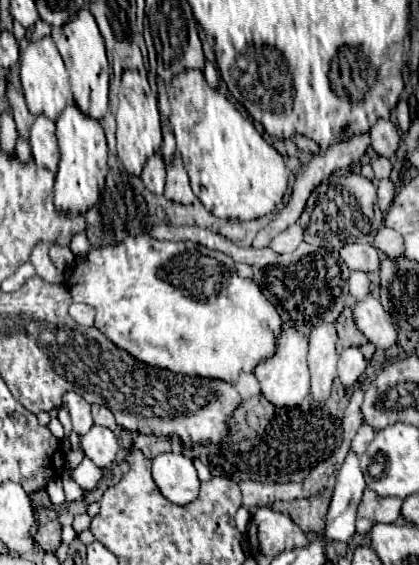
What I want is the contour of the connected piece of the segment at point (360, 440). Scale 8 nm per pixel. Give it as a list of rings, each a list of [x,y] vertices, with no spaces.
[[[362,424],[362,426],[360,426],[360,430],[358,430],[358,434],[356,434],[356,436],[354,436],[354,440],[352,440],[352,452],[354,452],[356,456],[362,456],[362,454],[364,454],[364,450],[368,448],[368,444],[372,442],[374,434],[376,434],[376,432],[374,432],[370,426]]]

